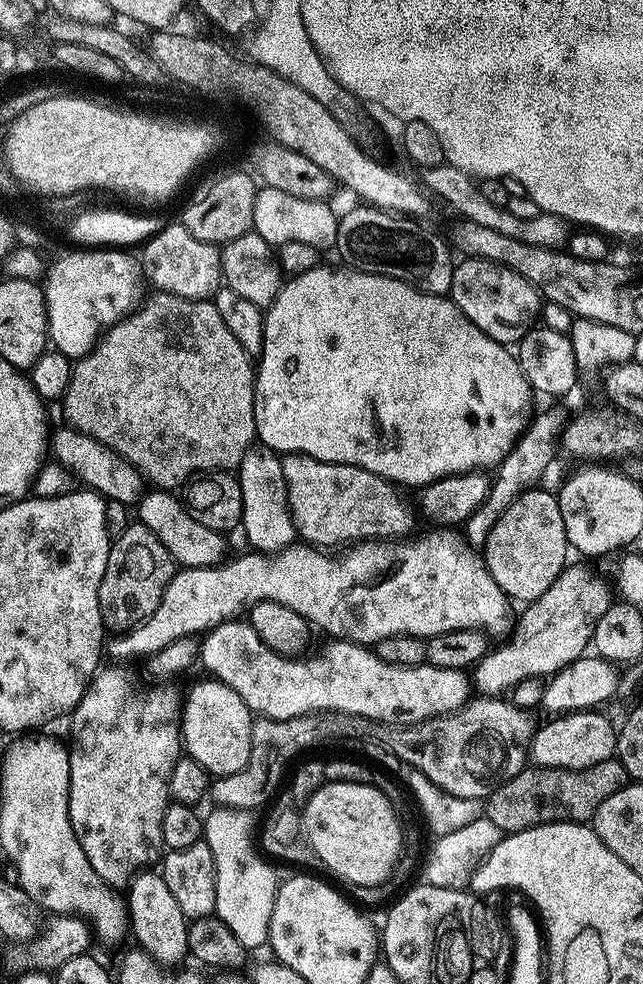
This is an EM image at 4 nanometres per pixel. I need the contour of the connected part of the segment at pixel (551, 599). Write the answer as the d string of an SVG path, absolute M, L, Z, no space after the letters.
M565 567L564 571L560 573L560 577L550 586L550 590L546 590L546 594L542 594L525 607L528 609L521 614L516 629L514 629L515 624L511 629L512 637L501 648L493 647L477 662L470 680L475 691L476 688L480 691L477 693L481 697L500 698L505 695L506 690L515 688L516 684L523 680L551 678L555 672L561 672L566 666L570 666L589 651L596 624L610 607L608 588L598 577L591 576L586 569L572 567Z

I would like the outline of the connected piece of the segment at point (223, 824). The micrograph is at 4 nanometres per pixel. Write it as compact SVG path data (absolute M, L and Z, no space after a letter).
M217 809L212 812L204 820L202 840L210 846L210 854L214 854L216 863L215 915L234 930L234 938L238 938L246 950L263 949L268 942L278 879L275 870L267 864L269 861L258 851L258 820L256 822L252 817L255 815L248 810Z

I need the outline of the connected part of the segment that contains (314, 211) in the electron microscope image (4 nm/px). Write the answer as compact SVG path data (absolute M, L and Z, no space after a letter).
M267 186L256 189L254 198L253 229L262 239L273 246L286 242L306 242L306 246L314 246L318 250L335 249L338 234L338 216L332 213L331 203L323 200L307 200L294 198L294 194L285 194L282 190L274 190Z

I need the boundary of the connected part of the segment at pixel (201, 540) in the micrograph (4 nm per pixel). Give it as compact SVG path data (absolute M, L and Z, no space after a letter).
M145 491L138 501L139 508L139 523L145 524L160 539L162 546L166 546L166 550L177 565L185 568L211 568L213 564L219 564L225 559L225 537L221 533L202 526L198 518L188 513L185 501L181 497L179 500L171 491Z

